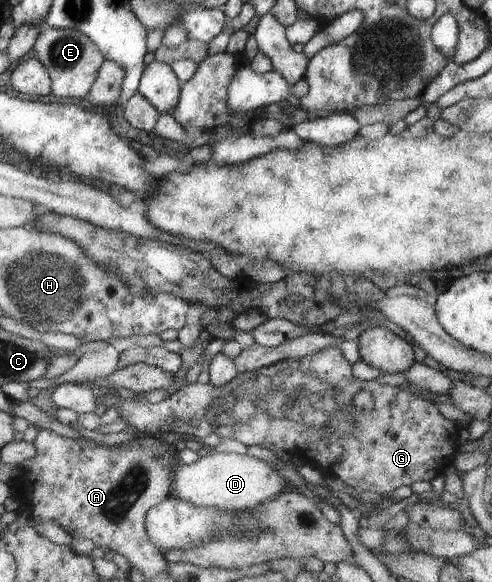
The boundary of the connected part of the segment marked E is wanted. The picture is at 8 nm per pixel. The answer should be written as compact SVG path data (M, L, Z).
M44 26L38 38L34 41L35 57L44 66L49 74L50 95L54 97L84 98L86 92L90 90L92 82L96 80L99 66L102 64L102 53L82 32L72 29L55 29Z

